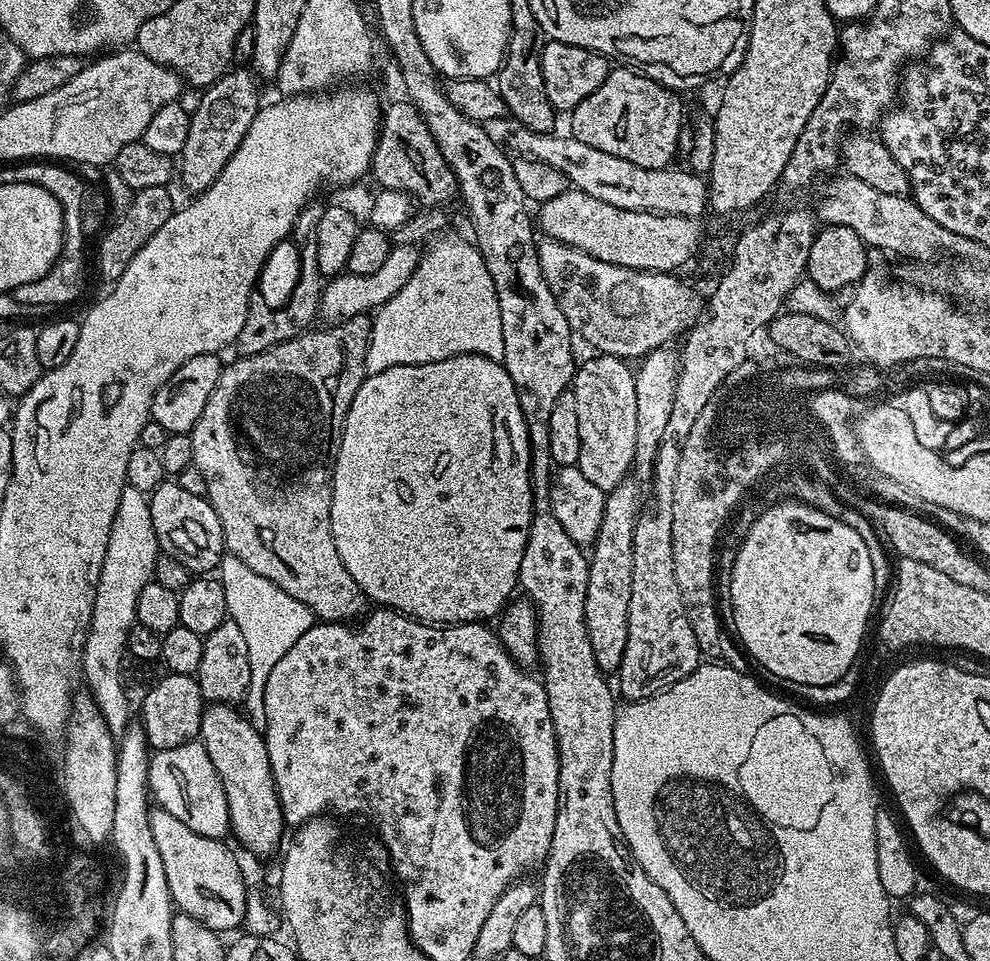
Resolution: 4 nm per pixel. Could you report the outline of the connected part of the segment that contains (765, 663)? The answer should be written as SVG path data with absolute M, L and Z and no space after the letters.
M795 498L784 500L773 508L768 508L757 515L756 521L747 533L742 536L736 549L736 561L732 572L730 598L732 599L732 617L730 624L736 627L744 648L765 668L769 677L775 672L780 676L792 676L792 680L808 680L808 683L822 683L832 681L835 676L841 676L848 663L854 662L861 655L860 643L864 640L864 631L868 628L868 619L872 616L872 603L878 598L878 591L874 588L873 567L870 566L870 550L866 550L866 542L858 535L858 530L846 526L838 518L826 514L809 504L802 504Z

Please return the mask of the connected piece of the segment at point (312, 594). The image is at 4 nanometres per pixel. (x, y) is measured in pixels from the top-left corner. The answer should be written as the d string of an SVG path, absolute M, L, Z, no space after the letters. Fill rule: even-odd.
M367 315L355 316L349 320L333 323L331 326L324 326L321 332L316 331L301 332L293 340L276 344L273 348L267 348L253 356L240 356L233 364L225 363L221 367L218 386L214 386L214 394L210 394L210 399L206 401L206 410L202 410L202 418L198 418L190 433L194 442L192 463L196 464L205 479L208 492L206 498L218 514L218 522L222 522L224 546L231 555L237 556L246 566L250 566L254 574L262 574L262 578L270 578L270 582L286 590L290 598L298 598L298 602L305 604L321 621L352 622L365 611L366 597L358 582L350 578L350 570L346 570L334 546L334 534L330 526L332 471L336 465L340 435L344 429L344 419L350 410L350 402L354 402L354 394L358 394L358 386L362 386L366 375L366 350L372 333L372 321Z

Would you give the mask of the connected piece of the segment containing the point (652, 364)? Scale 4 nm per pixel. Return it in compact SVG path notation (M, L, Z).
M671 347L655 348L639 361L640 369L635 369L636 393L638 394L638 435L634 442L634 472L641 481L651 481L653 464L658 454L666 426L669 425L670 412L674 405L676 376L680 362Z

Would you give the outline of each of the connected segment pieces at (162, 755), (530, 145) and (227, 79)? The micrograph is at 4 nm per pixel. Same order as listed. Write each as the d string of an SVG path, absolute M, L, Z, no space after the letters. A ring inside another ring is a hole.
M193 742L174 746L170 750L153 751L148 761L148 787L151 799L159 807L174 814L178 822L186 822L186 826L190 826L194 834L202 834L215 840L224 840L229 835L232 823L226 802L226 790L222 790L222 778L218 778L218 770L214 770L214 762L210 762L210 754L206 754L203 744Z
M521 128L515 131L510 138L511 147L509 146L513 153L546 162L547 165L566 174L569 183L580 192L591 194L610 206L694 218L703 217L702 214L707 213L709 209L710 186L701 173L686 168L676 170L674 166L649 170L634 165L634 162L603 153L586 142L580 142L571 134L560 136L558 132L543 133Z
M236 68L226 72L224 76L215 81L211 87L205 89L196 108L193 107L190 118L189 135L186 137L183 150L178 157L178 178L182 180L183 186L191 194L204 192L216 180L218 174L225 168L226 162L233 156L234 151L241 145L242 138L245 137L246 130L250 128L250 123L254 120L259 112L262 99L258 94L260 86L257 77L246 68Z

